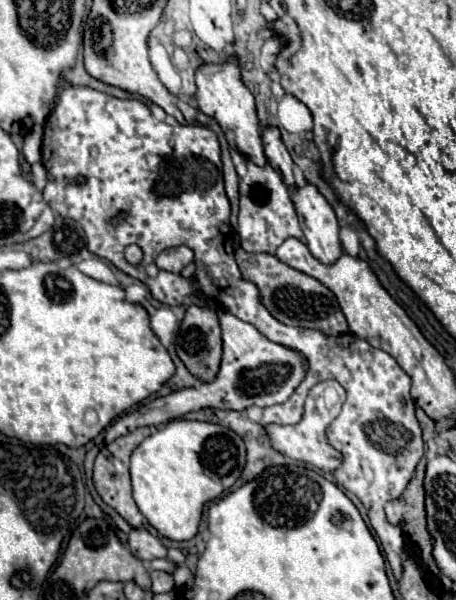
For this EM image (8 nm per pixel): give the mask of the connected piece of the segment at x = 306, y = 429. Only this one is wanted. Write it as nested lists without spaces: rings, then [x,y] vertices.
[[[336,380],[318,382],[310,390],[310,394],[308,394],[308,398],[304,402],[304,416],[302,416],[302,420],[298,424],[294,424],[294,426],[280,426],[280,424],[268,424],[268,426],[264,426],[266,434],[270,436],[272,448],[276,452],[284,454],[284,456],[294,458],[294,460],[312,464],[312,466],[316,466],[320,470],[326,470],[326,472],[334,472],[340,466],[340,452],[336,452],[328,444],[326,428],[340,414],[344,400],[346,400],[346,390]]]

